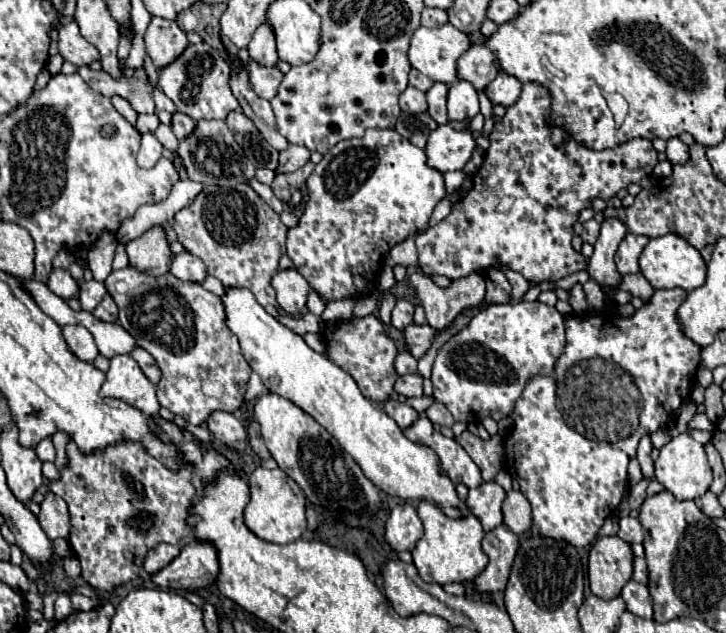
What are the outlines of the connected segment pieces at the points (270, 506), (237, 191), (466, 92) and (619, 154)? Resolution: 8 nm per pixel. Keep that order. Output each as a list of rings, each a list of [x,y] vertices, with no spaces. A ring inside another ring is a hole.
[[[257,467],[253,475],[249,477],[249,503],[243,511],[245,525],[251,533],[255,533],[259,539],[269,543],[291,543],[297,541],[305,529],[305,493],[299,489],[299,485],[281,469],[265,469]]]
[[[241,183],[233,189],[219,185],[203,187],[195,201],[175,215],[173,227],[185,251],[197,255],[205,263],[207,273],[217,277],[223,285],[247,287],[267,313],[277,317],[295,333],[305,335],[323,331],[325,321],[321,317],[307,313],[305,319],[293,319],[279,309],[271,277],[277,273],[279,259],[285,253],[287,227],[281,223],[279,215],[251,189],[249,183]]]
[[[455,81],[449,87],[447,95],[447,109],[449,109],[449,119],[451,121],[465,121],[473,119],[479,113],[479,97],[477,89],[469,81]]]
[[[531,81],[523,83],[519,101],[507,107],[505,117],[495,123],[489,143],[483,165],[479,167],[477,177],[473,177],[471,191],[453,205],[451,213],[443,221],[415,237],[419,267],[423,273],[457,279],[473,271],[485,271],[489,265],[497,267],[501,261],[509,265],[509,269],[521,273],[529,283],[541,283],[581,271],[587,267],[587,261],[571,247],[577,215],[591,205],[591,199],[611,199],[629,183],[639,183],[657,165],[657,151],[649,139],[631,139],[615,149],[603,151],[593,151],[581,145],[571,137],[571,133],[551,125],[551,95],[543,85]]]

